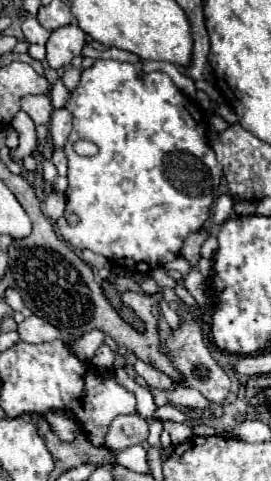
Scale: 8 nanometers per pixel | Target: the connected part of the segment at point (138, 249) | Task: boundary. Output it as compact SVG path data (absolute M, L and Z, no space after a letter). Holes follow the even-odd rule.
M98 59L90 69L82 71L80 83L78 87L70 93L70 99L66 103L66 109L72 113L74 119L74 129L70 135L68 145L64 147L64 153L68 157L68 189L66 189L66 213L56 221L58 225L58 233L64 237L64 241L74 247L76 251L82 249L92 249L94 253L100 253L104 257L108 257L110 261L122 265L122 267L130 267L134 271L140 273L148 273L152 269L162 267L168 261L174 261L176 257L180 257L180 249L184 245L184 239L194 233L200 231L202 225L206 223L206 219L210 217L210 207L214 203L214 197L218 193L220 187L220 179L222 179L222 169L220 163L216 161L216 155L212 153L212 147L208 143L206 137L206 125L202 119L202 113L188 101L188 97L172 83L172 79L166 73L144 73L142 71L142 63L120 63L114 59ZM78 139L86 139L98 145L98 153L94 157L82 157L72 149L72 143ZM74 213L78 215L78 223L70 227L68 223L68 215Z

